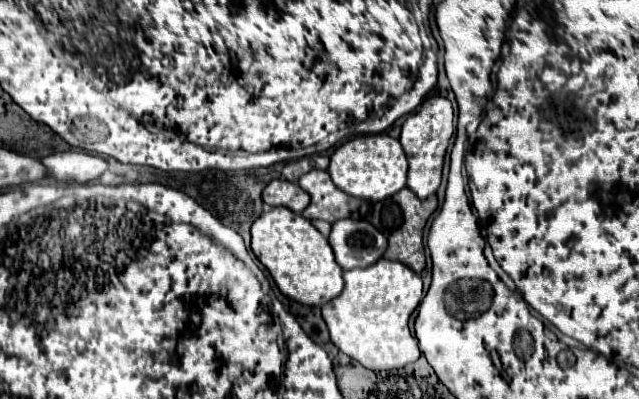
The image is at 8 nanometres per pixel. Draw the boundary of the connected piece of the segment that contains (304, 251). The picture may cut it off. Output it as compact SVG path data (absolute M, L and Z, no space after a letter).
M285 206L263 212L251 226L251 250L271 272L277 288L287 298L305 306L323 306L343 290L343 270L333 258L327 238L301 214Z

